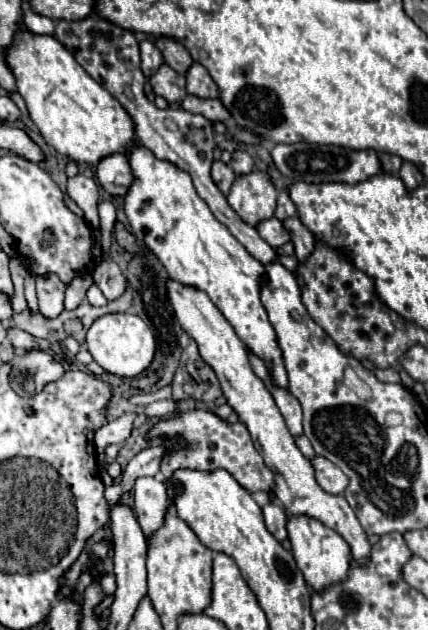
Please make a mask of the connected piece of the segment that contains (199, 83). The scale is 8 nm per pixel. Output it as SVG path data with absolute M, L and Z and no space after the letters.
M193 64L189 72L185 74L187 78L187 92L197 96L197 98L219 98L217 84L209 76L209 72L201 64Z

